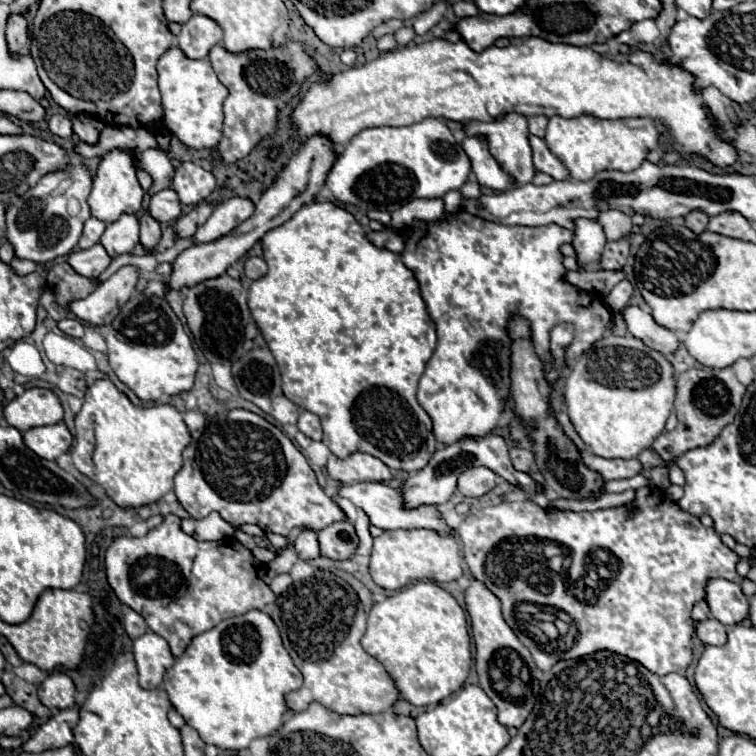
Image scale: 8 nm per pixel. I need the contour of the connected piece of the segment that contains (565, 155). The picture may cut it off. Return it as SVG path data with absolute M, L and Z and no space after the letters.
M581 115L575 119L551 117L547 125L547 135L545 135L545 143L551 149L551 153L559 157L559 161L567 167L569 175L579 181L587 181L595 173L605 169L635 171L635 167L639 167L645 161L647 153L657 147L657 141L659 141L659 131L651 119L597 119L591 115Z

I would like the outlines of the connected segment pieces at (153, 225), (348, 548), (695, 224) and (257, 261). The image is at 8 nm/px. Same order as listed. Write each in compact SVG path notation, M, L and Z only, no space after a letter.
M141 215L139 219L141 223L141 243L145 249L151 249L157 245L157 241L161 239L161 227L155 219L151 219L151 215Z
M341 521L331 523L319 531L319 545L323 557L329 557L333 561L345 561L355 555L359 539L355 535L355 527L349 521Z
M691 211L691 213L685 215L685 225L687 225L693 233L697 233L697 235L699 235L701 231L705 231L707 221L709 221L709 217L707 217L705 213L701 213L701 211Z
M249 257L243 265L243 271L249 279L259 279L267 273L267 263L261 257Z

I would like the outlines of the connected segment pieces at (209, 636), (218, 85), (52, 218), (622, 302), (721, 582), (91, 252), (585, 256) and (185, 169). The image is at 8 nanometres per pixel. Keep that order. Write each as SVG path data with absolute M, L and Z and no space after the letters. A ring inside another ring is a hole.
M249 611L239 617L221 621L211 631L197 635L185 653L165 673L165 691L175 711L191 725L199 737L219 749L245 749L253 739L267 737L279 729L283 713L287 711L285 693L303 685L299 669L293 665L289 653L281 643L281 635L273 619L263 611Z
M171 47L157 63L159 91L165 127L189 149L211 149L223 135L221 105L229 95L227 87L217 79L209 59L187 59L179 47Z
M69 165L65 171L47 173L35 187L31 187L25 195L13 201L5 211L7 221L5 239L13 245L15 257L29 259L35 263L49 263L55 257L71 253L77 247L85 219L91 217L87 205L89 191L91 191L89 169L83 165ZM71 197L79 199L76 208L67 204Z
M623 279L623 281L619 281L619 283L613 287L613 291L605 297L605 303L607 303L607 307L609 307L613 313L619 313L619 311L627 305L627 301L631 299L631 295L633 295L633 285L631 285L627 279Z
M709 579L705 587L705 601L711 615L723 625L735 625L749 615L749 601L741 587L727 579Z
M101 243L93 245L91 249L79 249L79 251L73 251L69 255L69 261L67 261L79 275L83 277L99 277L111 263L111 257L107 255L105 247Z
M577 219L575 225L577 227L575 227L573 247L579 255L579 265L585 267L589 263L597 263L607 243L603 227L591 219Z
M181 163L173 177L173 189L183 205L199 205L215 189L215 177L195 163Z

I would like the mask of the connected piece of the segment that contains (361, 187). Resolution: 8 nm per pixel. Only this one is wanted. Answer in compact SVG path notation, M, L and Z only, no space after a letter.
M435 117L423 119L407 127L373 127L357 133L343 153L337 157L333 169L327 175L327 187L335 199L345 205L355 205L365 211L377 209L393 213L413 199L437 199L451 189L461 189L471 173L471 161L467 159L461 145L455 141L449 127Z

